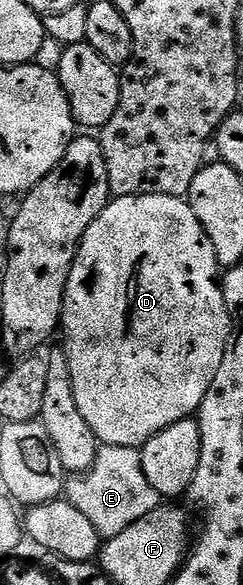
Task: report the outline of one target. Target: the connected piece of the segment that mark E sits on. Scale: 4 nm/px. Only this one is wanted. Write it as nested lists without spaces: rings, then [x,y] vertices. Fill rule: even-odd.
[[[108,444],[100,447],[89,471],[72,475],[66,481],[65,498],[77,510],[81,510],[89,522],[93,522],[104,541],[129,530],[133,522],[141,522],[145,514],[161,504],[157,490],[153,490],[153,486],[149,486],[149,478],[145,478],[140,449]]]

